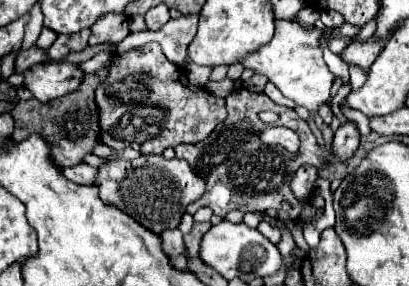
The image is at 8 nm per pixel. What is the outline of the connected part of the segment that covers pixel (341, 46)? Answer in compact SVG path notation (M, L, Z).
M325 28L325 38L327 38L327 44L329 44L329 50L335 52L335 54L341 54L347 48L347 44L351 44L351 38L347 38L347 36L331 38L331 30L329 28Z

